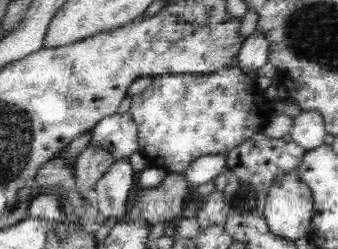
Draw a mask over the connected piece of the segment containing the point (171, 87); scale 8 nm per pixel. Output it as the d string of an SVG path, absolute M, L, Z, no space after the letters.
M235 66L205 75L157 76L142 93L132 98L129 113L137 125L139 151L145 155L147 166L165 169L169 173L183 173L200 156L227 156L237 144L263 132L274 114L272 103L251 78L251 73Z

